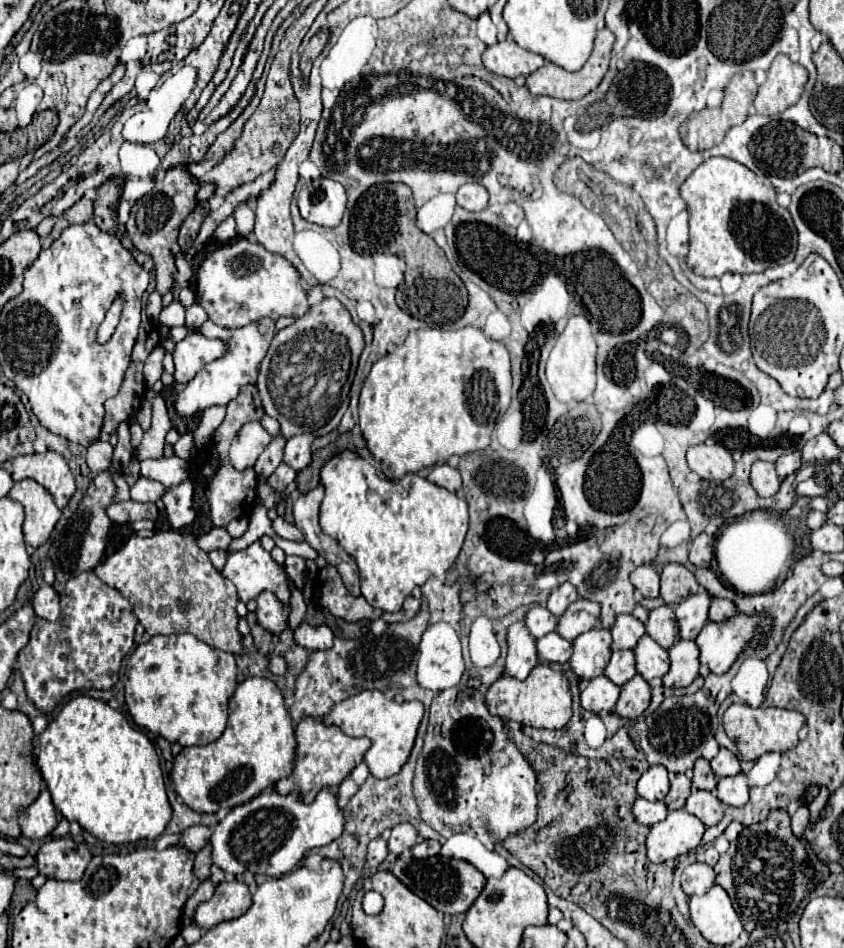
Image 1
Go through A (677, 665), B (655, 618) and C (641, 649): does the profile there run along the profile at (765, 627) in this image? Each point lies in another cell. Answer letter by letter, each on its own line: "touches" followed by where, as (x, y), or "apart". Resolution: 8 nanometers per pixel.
A: touches (699, 652)
B: apart
C: apart

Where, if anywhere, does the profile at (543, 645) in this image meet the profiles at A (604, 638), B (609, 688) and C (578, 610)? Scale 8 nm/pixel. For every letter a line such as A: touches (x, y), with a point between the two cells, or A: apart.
A: touches (572, 651)
B: apart
C: touches (562, 636)

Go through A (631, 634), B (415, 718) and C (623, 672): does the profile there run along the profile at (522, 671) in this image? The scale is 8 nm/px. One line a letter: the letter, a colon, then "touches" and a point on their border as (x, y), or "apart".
A: apart
B: apart
C: apart

